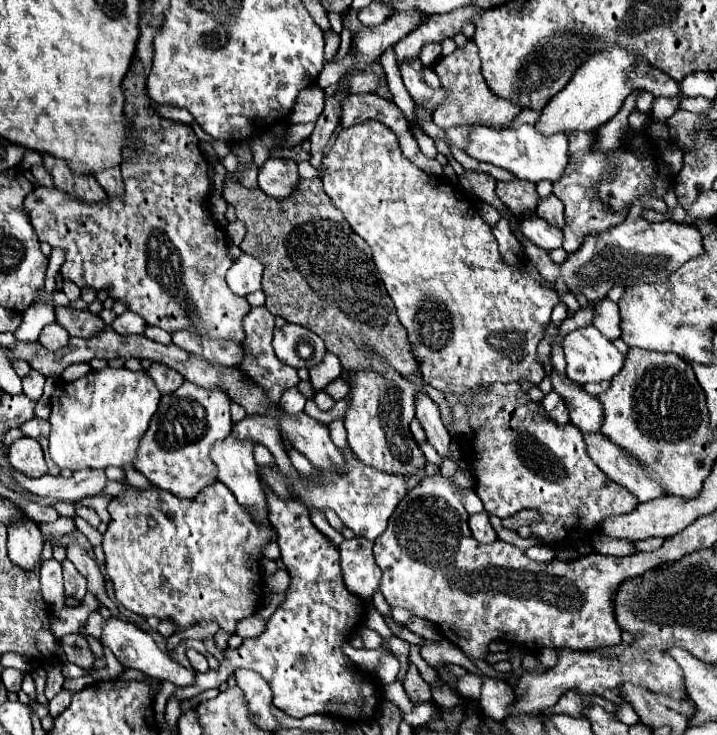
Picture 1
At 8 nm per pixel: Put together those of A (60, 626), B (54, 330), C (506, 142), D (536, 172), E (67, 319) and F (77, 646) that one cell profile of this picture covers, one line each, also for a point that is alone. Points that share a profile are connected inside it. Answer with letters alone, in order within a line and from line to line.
A
B
C D
E
F

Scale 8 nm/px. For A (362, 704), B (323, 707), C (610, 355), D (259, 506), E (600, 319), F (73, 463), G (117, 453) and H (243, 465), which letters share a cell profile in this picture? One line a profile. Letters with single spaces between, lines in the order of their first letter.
A B
C
D H
E
F G

